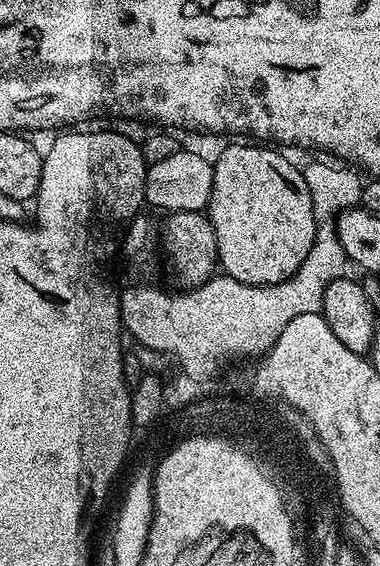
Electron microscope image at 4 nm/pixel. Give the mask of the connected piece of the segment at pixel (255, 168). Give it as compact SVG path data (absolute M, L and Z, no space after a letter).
M234 142L230 144L222 153L218 160L213 161L214 173L212 174L212 194L208 205L208 215L212 226L216 230L216 246L218 247L218 263L221 271L225 275L231 276L233 280L238 280L242 284L278 284L281 280L288 280L300 270L304 258L308 258L308 250L312 250L312 242L318 227L314 221L314 207L312 206L312 194L308 194L308 182L304 182L302 168L294 165L286 156L281 156L281 151L270 146L259 146L254 142Z

